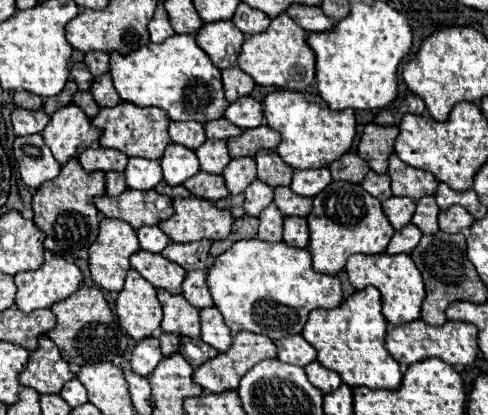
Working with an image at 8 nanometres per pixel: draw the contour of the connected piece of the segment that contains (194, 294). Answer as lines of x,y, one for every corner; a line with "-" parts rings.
189,271
183,281
183,297
195,307
205,309
213,307
213,299
207,287
207,271

